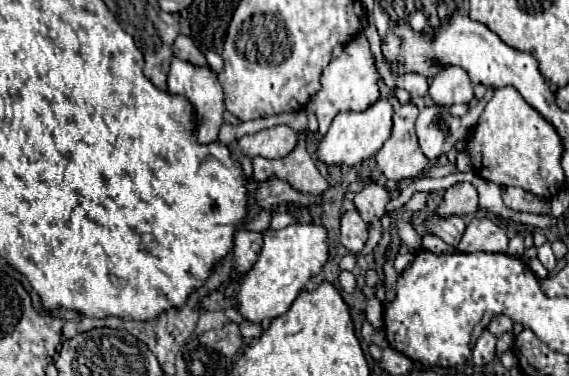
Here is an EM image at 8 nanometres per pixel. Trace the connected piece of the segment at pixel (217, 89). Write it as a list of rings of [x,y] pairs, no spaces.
[[[178,57],[172,59],[168,73],[168,91],[174,95],[184,95],[196,109],[198,115],[198,141],[212,143],[218,139],[218,131],[224,123],[224,91],[218,83],[216,73],[210,67],[198,67],[194,63],[186,63]]]

